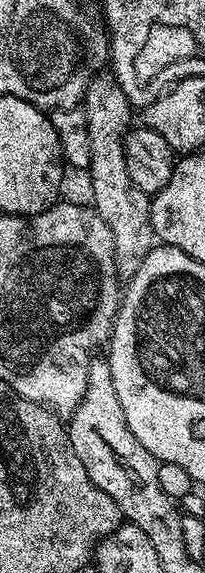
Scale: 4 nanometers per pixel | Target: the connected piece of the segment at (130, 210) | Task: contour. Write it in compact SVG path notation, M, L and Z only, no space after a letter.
M95 74L86 87L84 110L88 136L91 141L91 163L88 168L90 187L94 190L92 206L112 233L114 260L122 277L135 275L148 252L156 246L156 236L150 220L151 196L133 183L126 164L123 140L131 126L132 108L124 97L124 89L114 80L113 74Z

